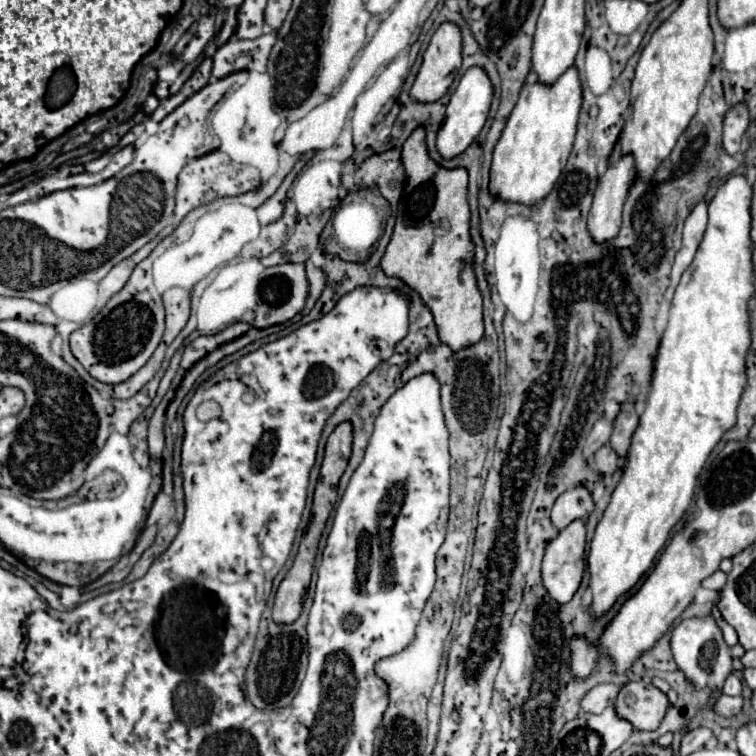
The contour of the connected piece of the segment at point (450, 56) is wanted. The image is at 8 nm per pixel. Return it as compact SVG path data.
M442 23L436 33L432 35L424 55L422 55L422 67L416 75L416 81L412 85L412 91L410 91L410 97L416 99L418 103L434 103L438 101L440 97L446 95L448 87L452 85L454 81L454 75L458 73L460 65L462 65L462 35L460 35L460 29L454 25L454 23Z

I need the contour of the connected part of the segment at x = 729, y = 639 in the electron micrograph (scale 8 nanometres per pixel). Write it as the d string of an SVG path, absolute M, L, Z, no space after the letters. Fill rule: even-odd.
M713 602L711 615L716 619L716 623L720 627L720 629L722 629L723 638L728 646L732 647L736 645L738 643L737 633L733 627L729 626L729 624L722 619L720 612L716 607L716 602Z

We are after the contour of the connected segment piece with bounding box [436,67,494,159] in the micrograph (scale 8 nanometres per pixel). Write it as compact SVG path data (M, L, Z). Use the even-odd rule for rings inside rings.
M470 67L464 77L460 79L458 87L454 89L448 109L446 109L446 117L444 123L438 131L438 139L436 139L436 149L444 159L452 159L460 153L464 153L468 149L468 145L478 137L478 133L482 131L486 119L488 119L488 111L490 111L490 103L492 103L492 83L488 79L488 75L480 69L480 67Z

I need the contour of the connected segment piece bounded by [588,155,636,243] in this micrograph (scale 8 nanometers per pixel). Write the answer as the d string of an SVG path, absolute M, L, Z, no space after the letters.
M622 155L606 169L588 215L588 233L594 243L610 241L620 233L622 207L634 179L636 173L632 155Z

